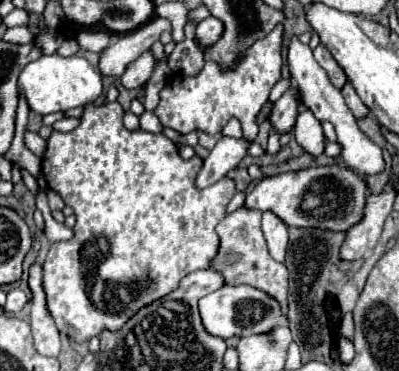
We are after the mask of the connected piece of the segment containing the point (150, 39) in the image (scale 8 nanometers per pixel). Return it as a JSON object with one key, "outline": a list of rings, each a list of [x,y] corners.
{"outline":[[[156,16],[134,32],[112,34],[108,48],[104,48],[100,54],[98,70],[106,76],[122,76],[126,64],[134,62],[142,52],[150,50],[162,32],[172,32],[172,24],[166,18]]]}

